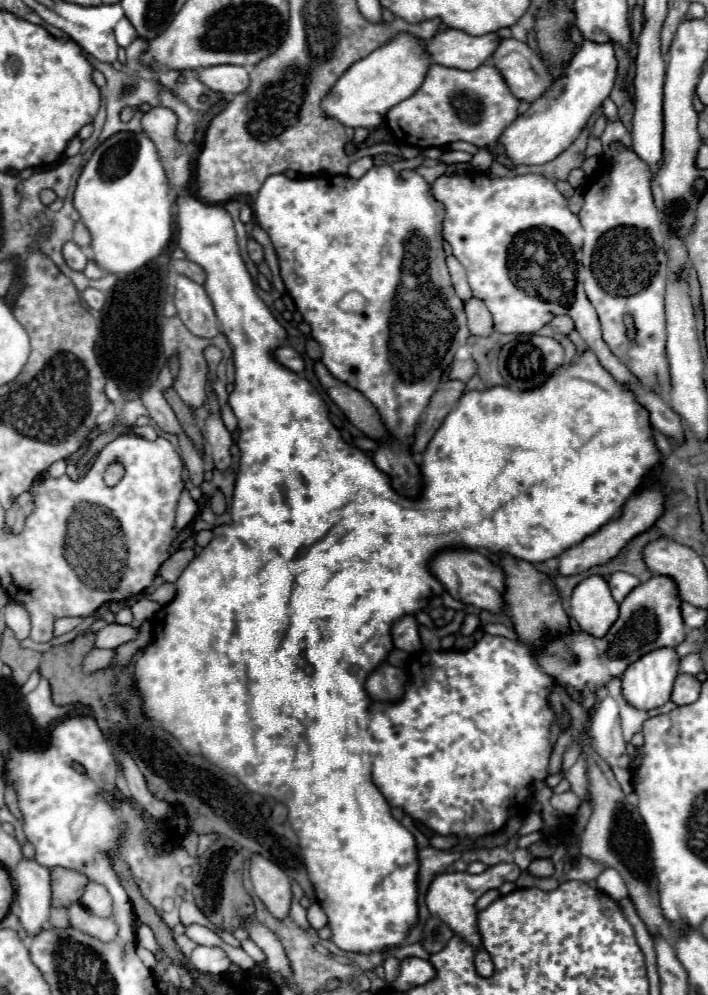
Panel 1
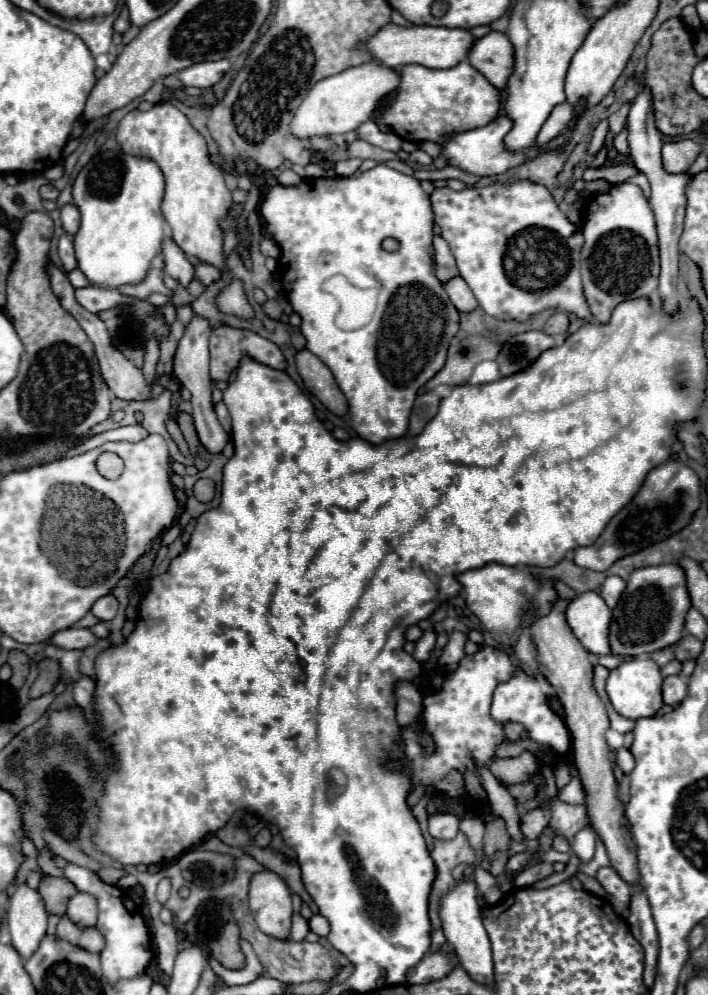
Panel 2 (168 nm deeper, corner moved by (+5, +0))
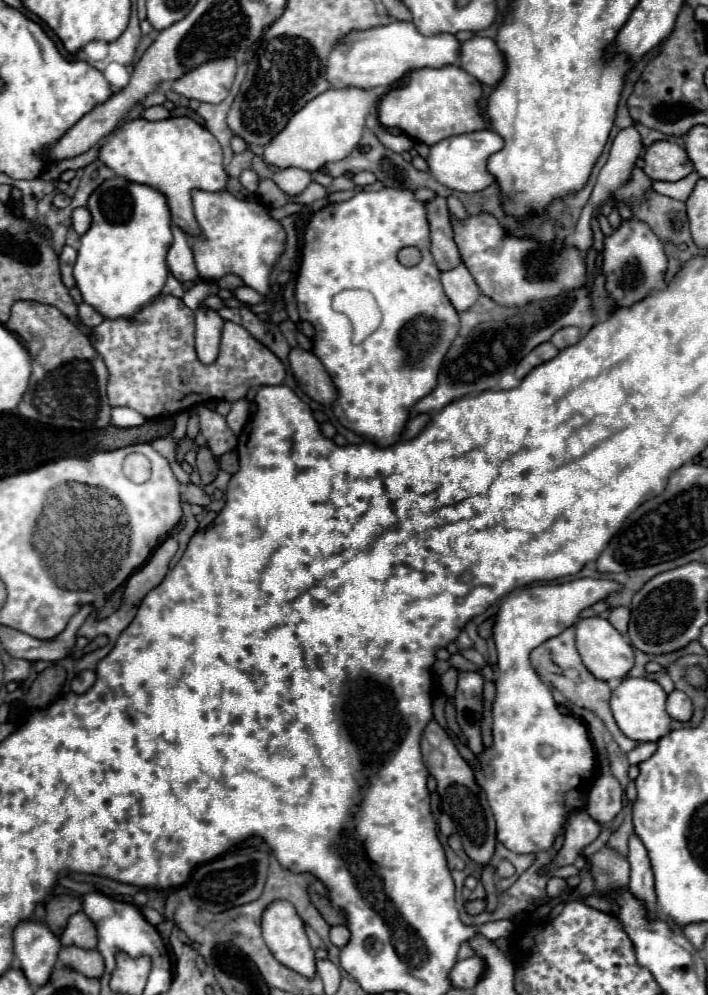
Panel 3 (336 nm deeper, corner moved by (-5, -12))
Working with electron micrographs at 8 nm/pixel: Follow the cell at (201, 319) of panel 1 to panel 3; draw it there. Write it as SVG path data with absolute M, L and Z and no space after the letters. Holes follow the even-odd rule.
M173 226L173 244L169 248L167 254L167 266L171 270L171 274L179 280L179 282L193 282L199 284L203 278L199 276L197 268L195 268L195 258L193 258L193 250L189 244L187 234Z

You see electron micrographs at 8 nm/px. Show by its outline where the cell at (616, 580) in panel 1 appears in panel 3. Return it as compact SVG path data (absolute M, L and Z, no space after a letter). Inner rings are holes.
M617 606L611 610L609 614L609 622L621 632L625 634L627 632L627 622L629 622L629 608L627 606Z

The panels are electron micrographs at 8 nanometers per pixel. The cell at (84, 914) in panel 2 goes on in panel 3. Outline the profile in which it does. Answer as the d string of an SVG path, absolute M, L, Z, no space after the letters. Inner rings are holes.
M77 912L77 914L73 914L73 918L69 918L69 924L67 924L65 932L61 934L61 944L97 948L97 928L85 912Z

